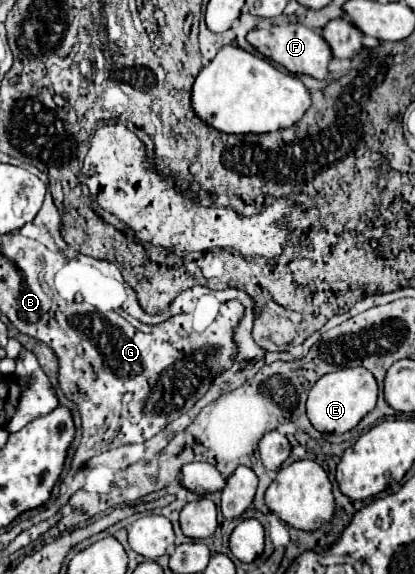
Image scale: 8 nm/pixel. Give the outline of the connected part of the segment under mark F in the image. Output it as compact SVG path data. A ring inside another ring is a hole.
M288 24L288 26L272 26L262 30L248 32L248 42L266 58L282 64L292 74L308 74L312 78L324 80L328 76L328 64L332 60L332 50L326 44L326 40L314 32L312 28L306 28L304 24Z

